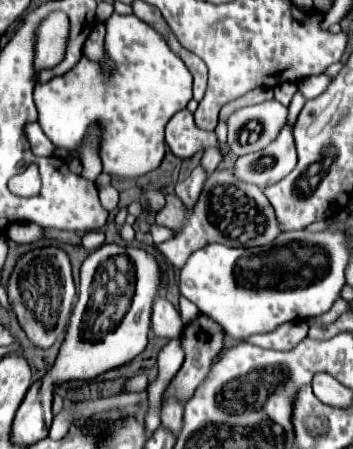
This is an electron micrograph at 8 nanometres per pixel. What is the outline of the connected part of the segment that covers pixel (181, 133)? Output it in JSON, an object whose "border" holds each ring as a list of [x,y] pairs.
{"border":[[[188,109],[178,111],[166,125],[166,143],[170,151],[178,157],[192,157],[198,151],[218,145],[212,131],[204,131],[194,123],[194,117]]]}

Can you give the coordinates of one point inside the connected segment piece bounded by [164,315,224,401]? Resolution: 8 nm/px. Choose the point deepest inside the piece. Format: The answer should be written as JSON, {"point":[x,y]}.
{"point":[203,339]}

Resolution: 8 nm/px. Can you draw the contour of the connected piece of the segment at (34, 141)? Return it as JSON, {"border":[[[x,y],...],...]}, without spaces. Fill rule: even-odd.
{"border":[[[30,123],[26,125],[26,135],[30,141],[30,147],[36,155],[52,155],[56,151],[54,143],[44,135],[44,131],[40,129],[38,123]]]}

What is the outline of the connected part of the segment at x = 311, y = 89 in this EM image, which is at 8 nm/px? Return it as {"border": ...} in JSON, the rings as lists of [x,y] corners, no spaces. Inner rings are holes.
{"border":[[[316,75],[316,77],[308,77],[308,79],[302,79],[302,93],[306,99],[314,99],[318,97],[324,89],[328,89],[328,85],[332,83],[332,77],[330,75]]]}

